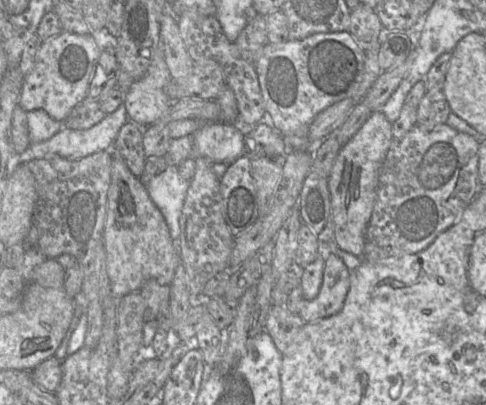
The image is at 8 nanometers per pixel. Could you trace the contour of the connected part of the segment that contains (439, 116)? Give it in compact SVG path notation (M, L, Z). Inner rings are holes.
M427 90L417 107L417 125L423 130L431 130L446 123L450 112L442 90Z

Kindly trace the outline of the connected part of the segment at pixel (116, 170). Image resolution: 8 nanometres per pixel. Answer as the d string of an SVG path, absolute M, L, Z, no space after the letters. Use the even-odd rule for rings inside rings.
M113 148L111 155L111 182L103 240L112 295L121 299L131 292L140 291L151 279L161 285L170 285L181 256L177 244L171 238L165 218L150 198L146 185L133 175Z

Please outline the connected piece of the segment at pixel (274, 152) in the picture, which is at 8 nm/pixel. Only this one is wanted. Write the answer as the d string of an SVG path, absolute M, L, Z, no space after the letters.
M259 122L254 127L247 127L242 129L244 133L245 154L249 156L265 155L270 159L284 164L286 162L288 153L293 149L288 149L282 135L271 125L265 122Z

